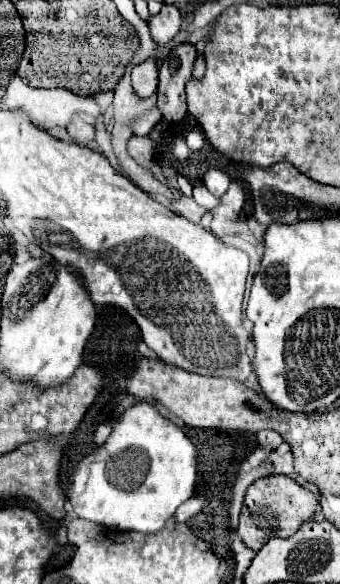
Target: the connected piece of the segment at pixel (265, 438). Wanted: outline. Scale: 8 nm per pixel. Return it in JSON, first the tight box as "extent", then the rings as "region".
{"extent":[257,430,283,450],"region":[[[261,430],[261,432],[257,432],[257,442],[259,442],[261,446],[267,446],[267,448],[275,450],[275,448],[283,442],[283,438],[281,438],[281,434],[275,432],[275,430]]]}

